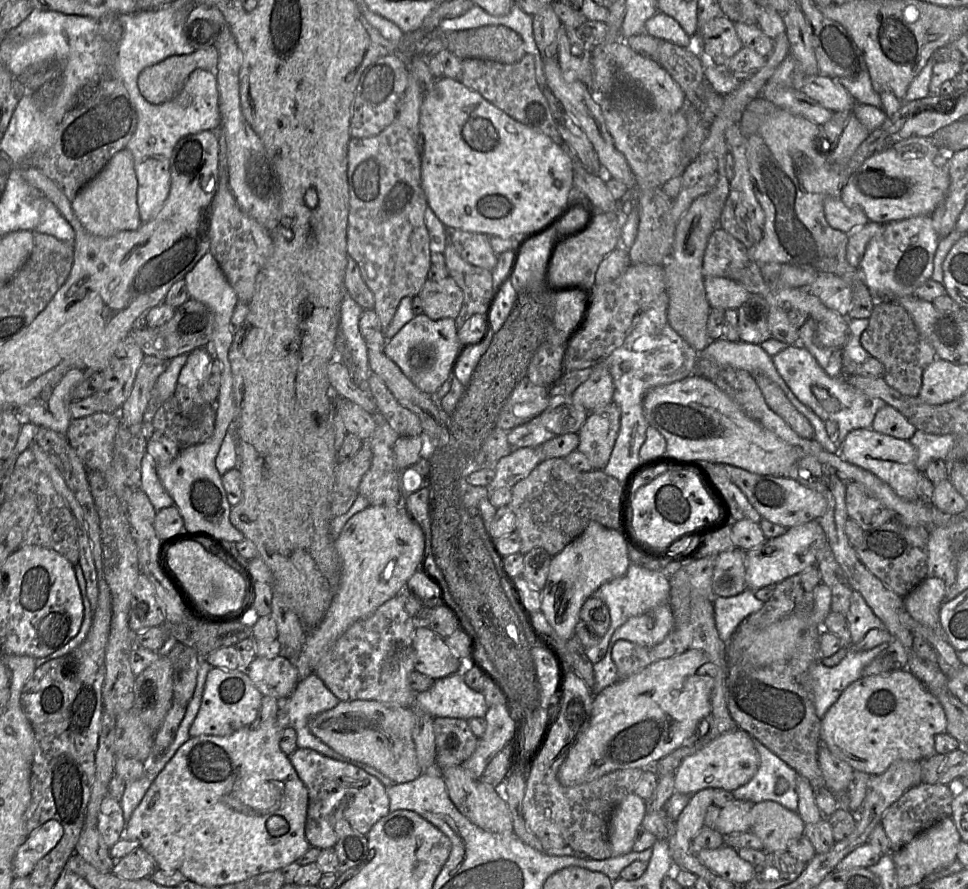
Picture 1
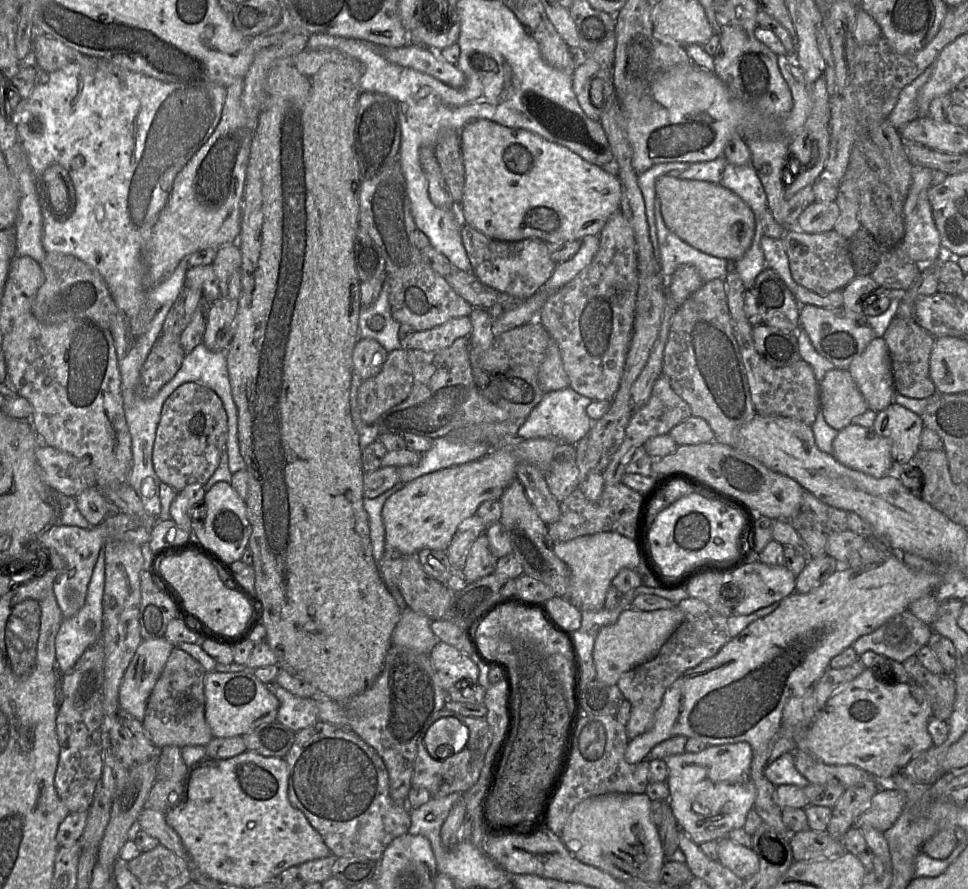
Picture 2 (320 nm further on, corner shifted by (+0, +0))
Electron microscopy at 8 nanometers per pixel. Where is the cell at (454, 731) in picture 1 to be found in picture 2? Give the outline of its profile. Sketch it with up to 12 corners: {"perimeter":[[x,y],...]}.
{"perimeter":[[442,709],[469,729],[459,753],[430,756],[420,736],[411,784],[431,798],[465,793],[479,779],[493,739],[485,717]]}

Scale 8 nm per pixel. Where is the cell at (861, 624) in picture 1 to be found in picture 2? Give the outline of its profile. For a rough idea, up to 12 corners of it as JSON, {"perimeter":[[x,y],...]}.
{"perimeter":[[906,610],[852,647],[903,663],[927,645],[932,628]]}

